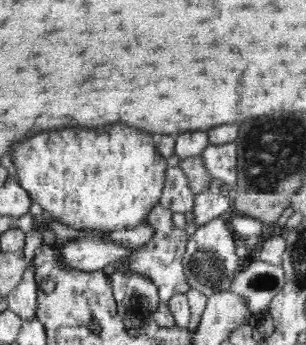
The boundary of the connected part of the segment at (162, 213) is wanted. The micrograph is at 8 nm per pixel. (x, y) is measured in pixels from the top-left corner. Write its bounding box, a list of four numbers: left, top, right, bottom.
[117,205,190,304]

